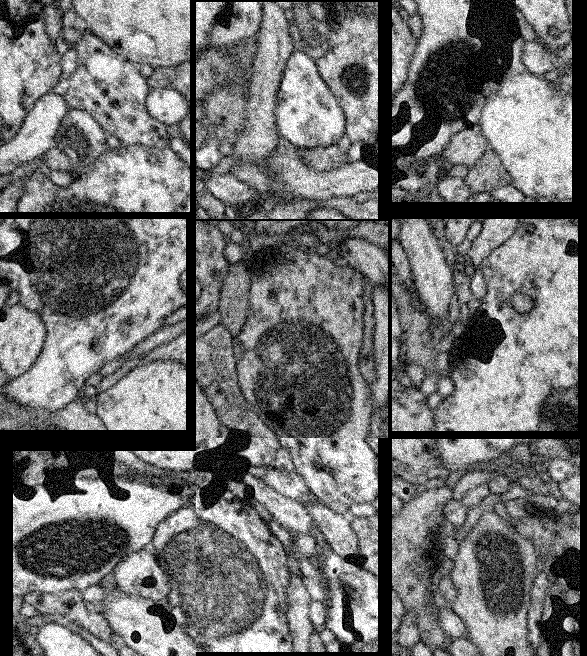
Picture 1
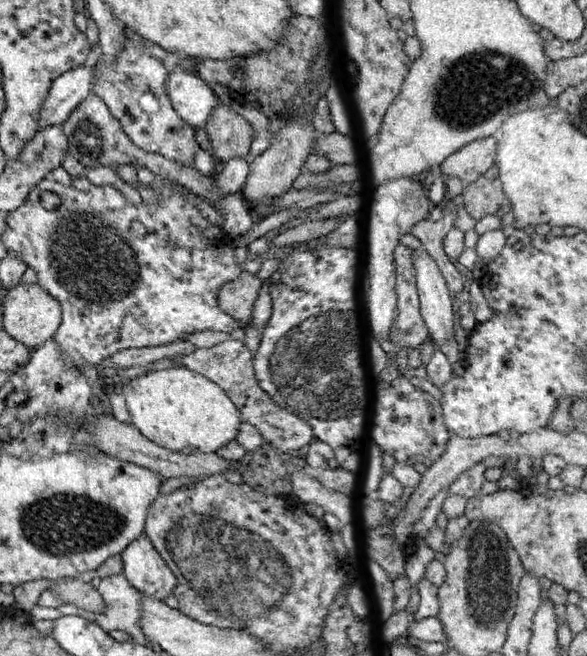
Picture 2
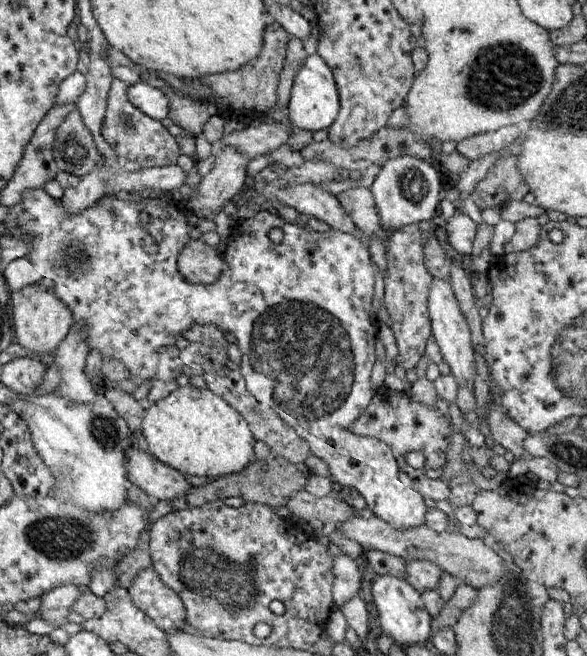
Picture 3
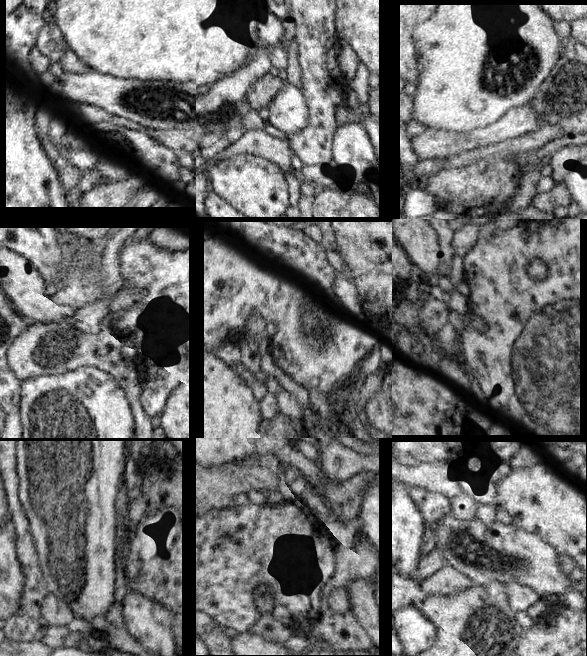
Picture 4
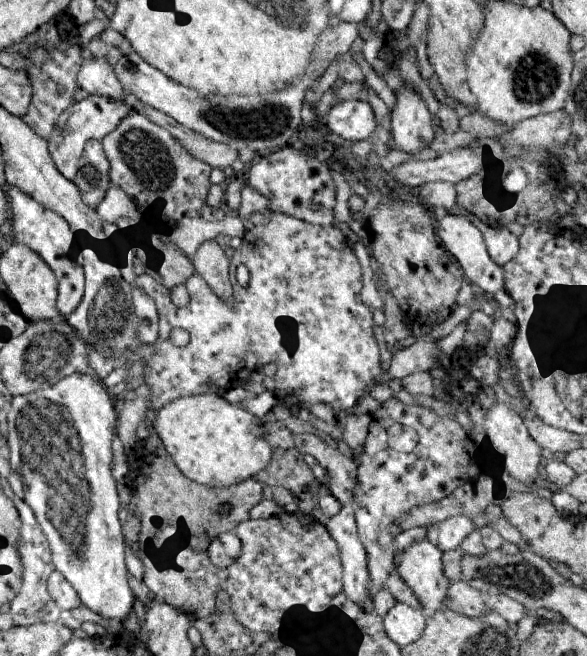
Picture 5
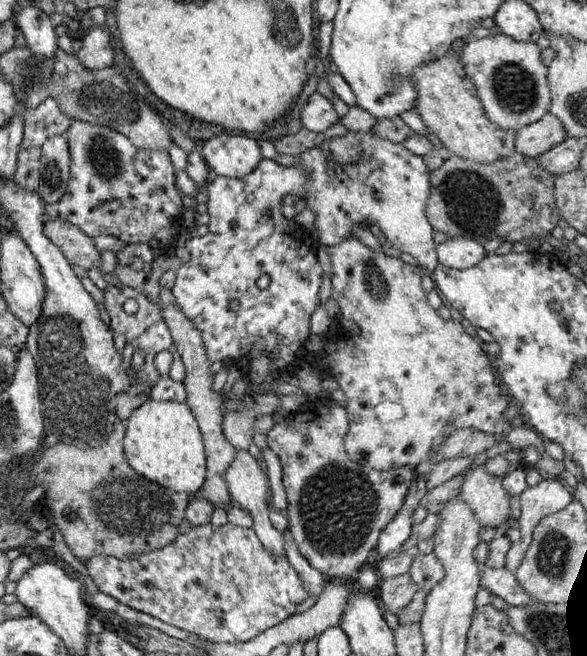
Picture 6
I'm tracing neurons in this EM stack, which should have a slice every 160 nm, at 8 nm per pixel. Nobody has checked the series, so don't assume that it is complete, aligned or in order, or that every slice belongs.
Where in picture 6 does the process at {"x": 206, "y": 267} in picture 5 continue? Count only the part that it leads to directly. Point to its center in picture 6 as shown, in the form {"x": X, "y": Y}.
{"x": 207, "y": 404}

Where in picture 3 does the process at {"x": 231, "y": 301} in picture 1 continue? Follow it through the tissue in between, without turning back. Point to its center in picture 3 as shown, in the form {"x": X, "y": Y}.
{"x": 197, "y": 261}

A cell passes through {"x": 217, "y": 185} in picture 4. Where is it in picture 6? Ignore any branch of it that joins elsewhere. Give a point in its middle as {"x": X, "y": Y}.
{"x": 229, "y": 156}

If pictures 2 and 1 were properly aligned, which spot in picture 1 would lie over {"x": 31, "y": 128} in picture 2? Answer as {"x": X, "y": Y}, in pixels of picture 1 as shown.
{"x": 25, "y": 142}

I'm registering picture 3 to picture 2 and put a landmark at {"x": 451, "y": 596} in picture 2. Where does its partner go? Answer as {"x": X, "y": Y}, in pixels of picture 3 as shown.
{"x": 479, "y": 615}

